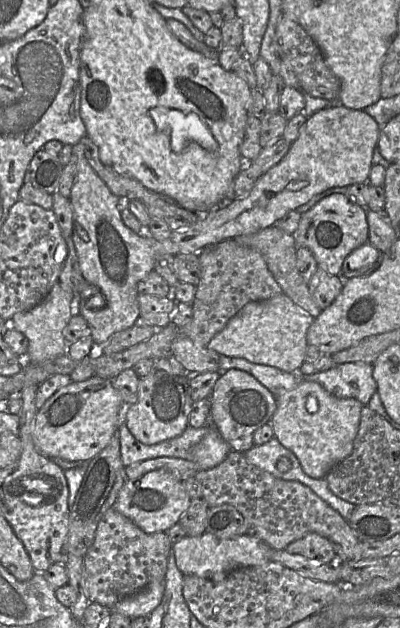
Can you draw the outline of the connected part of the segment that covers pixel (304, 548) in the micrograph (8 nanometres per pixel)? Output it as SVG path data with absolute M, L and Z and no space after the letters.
M308 533L290 543L285 550L290 554L302 555L322 564L335 563L336 553L332 543L318 533Z

